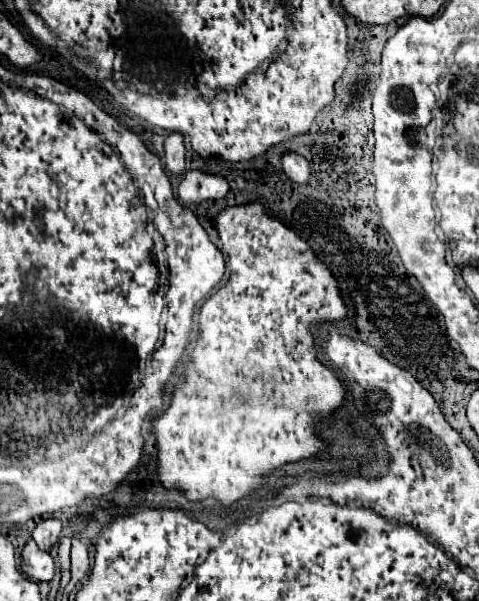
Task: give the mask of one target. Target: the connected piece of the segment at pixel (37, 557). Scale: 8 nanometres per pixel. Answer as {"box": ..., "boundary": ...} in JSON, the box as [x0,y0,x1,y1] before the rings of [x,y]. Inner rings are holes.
{"box":[21,539,55,581],"boundary":[[[33,539],[27,541],[21,553],[21,569],[35,581],[51,581],[55,577],[55,561],[49,553],[41,551]]]}

